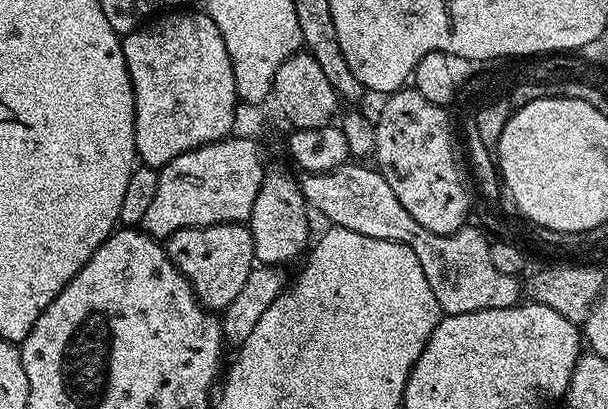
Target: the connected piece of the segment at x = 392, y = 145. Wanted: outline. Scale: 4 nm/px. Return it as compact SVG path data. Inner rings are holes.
M405 87L396 90L387 98L380 109L380 118L375 118L376 151L375 168L390 183L398 203L426 227L426 231L435 233L453 233L465 228L468 217L468 193L464 190L464 181L460 178L460 169L456 166L456 149L452 146L452 125L448 122L449 110L442 105L430 103L416 88Z

